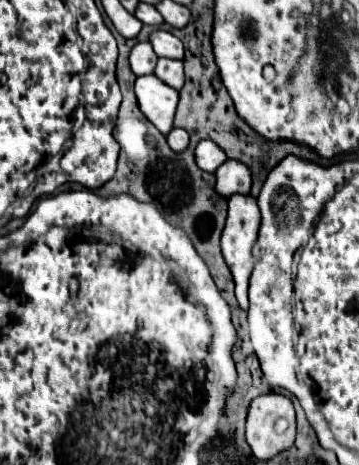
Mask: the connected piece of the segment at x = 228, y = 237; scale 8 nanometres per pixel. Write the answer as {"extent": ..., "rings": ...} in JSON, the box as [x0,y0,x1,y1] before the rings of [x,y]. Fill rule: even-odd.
{"extent":[221,195,261,309],"rings":[[[231,195],[229,197],[229,215],[227,215],[227,223],[223,229],[223,237],[221,237],[221,251],[223,257],[233,273],[235,279],[235,297],[241,305],[241,309],[249,309],[249,297],[247,297],[247,289],[249,289],[249,277],[253,273],[253,255],[251,249],[259,237],[259,227],[261,227],[261,213],[257,207],[257,199],[251,195]]]}

